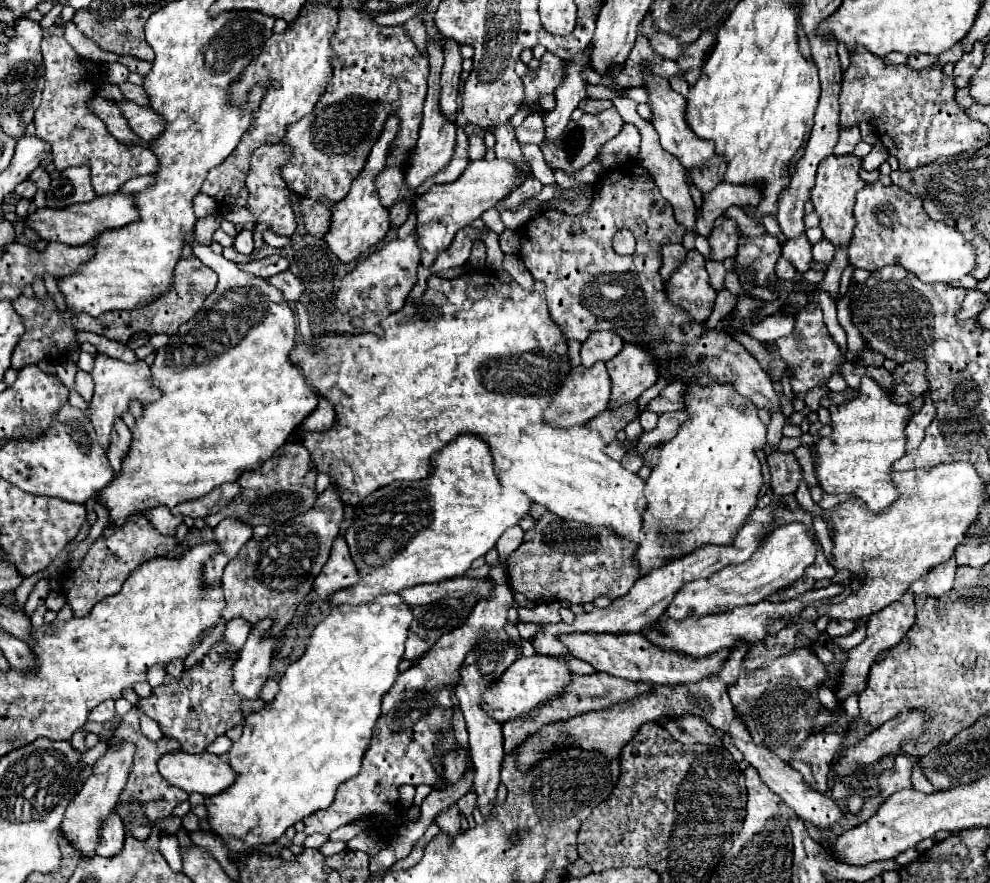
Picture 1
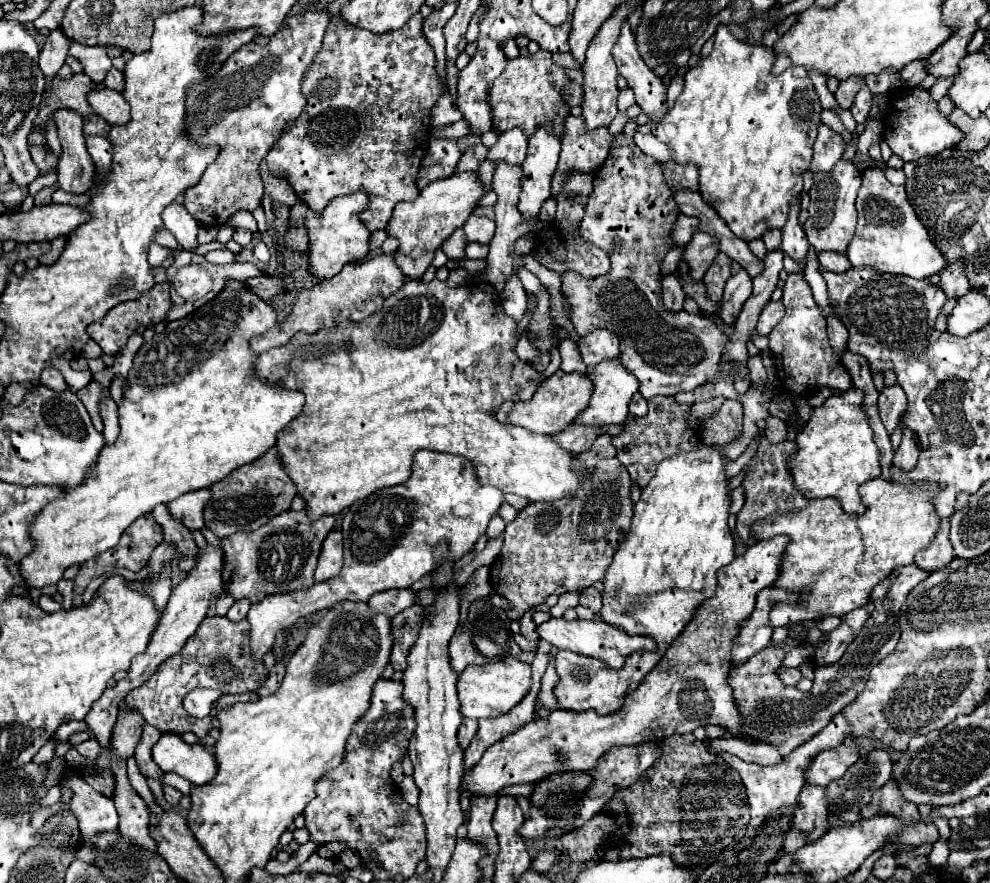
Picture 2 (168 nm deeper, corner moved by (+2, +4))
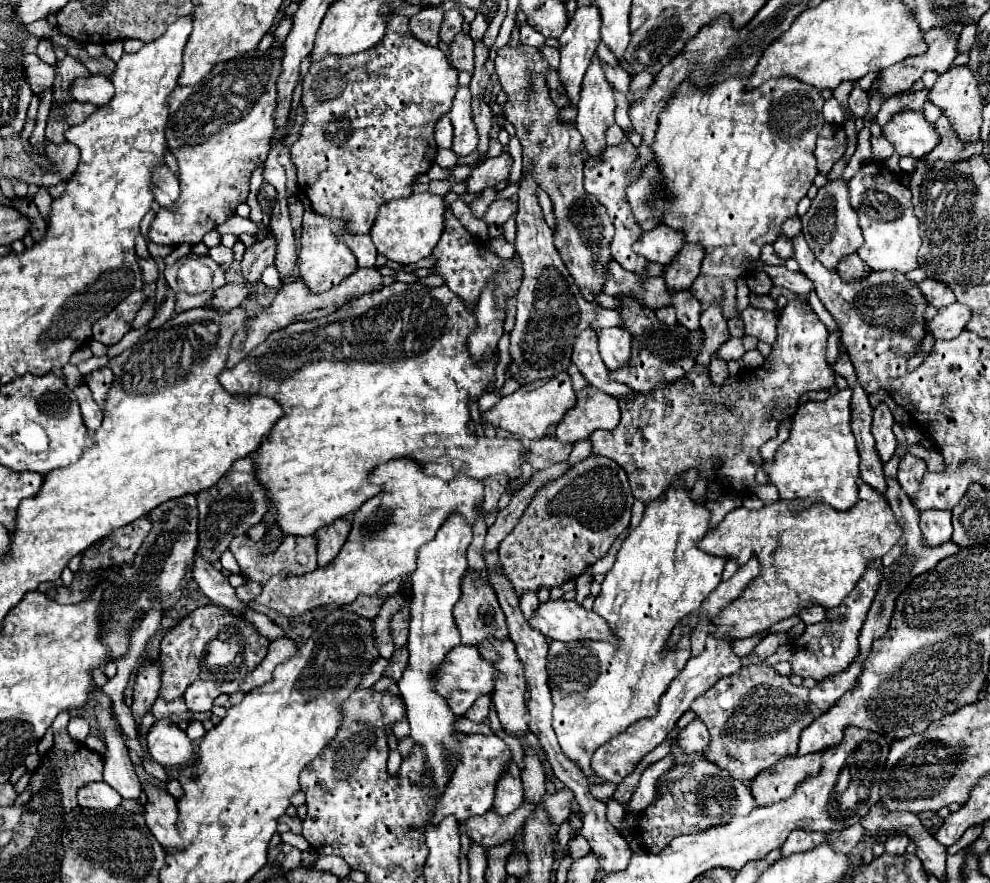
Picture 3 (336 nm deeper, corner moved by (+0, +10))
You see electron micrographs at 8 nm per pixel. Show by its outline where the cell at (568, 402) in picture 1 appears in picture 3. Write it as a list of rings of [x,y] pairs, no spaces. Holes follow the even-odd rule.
[[[562,372],[554,378],[526,384],[526,386],[518,388],[514,394],[500,398],[496,406],[492,406],[490,410],[486,410],[482,414],[480,422],[484,426],[490,424],[494,428],[502,428],[518,438],[524,438],[524,440],[538,440],[546,434],[548,426],[558,424],[564,418],[566,410],[570,410],[574,404],[576,404],[576,394],[574,394],[570,376],[566,372]]]

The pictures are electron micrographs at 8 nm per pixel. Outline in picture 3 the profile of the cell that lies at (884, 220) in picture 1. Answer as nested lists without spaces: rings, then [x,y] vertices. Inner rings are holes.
[[[864,164],[848,182],[850,204],[858,212],[858,222],[864,234],[864,244],[858,248],[858,256],[872,270],[896,270],[910,272],[918,268],[920,234],[918,220],[912,212],[910,190],[884,166],[884,164]]]

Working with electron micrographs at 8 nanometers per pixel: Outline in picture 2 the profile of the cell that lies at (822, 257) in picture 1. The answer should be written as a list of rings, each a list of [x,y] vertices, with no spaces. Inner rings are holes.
[[[836,252],[818,254],[818,262],[820,262],[822,268],[826,268],[830,272],[846,272],[848,268],[852,268],[848,258],[844,254],[836,254]]]

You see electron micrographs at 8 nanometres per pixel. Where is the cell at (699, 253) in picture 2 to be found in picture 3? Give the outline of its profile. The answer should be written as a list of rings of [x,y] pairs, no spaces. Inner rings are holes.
[[[684,244],[682,250],[674,256],[670,264],[664,266],[662,278],[666,280],[668,290],[688,290],[700,272],[704,258],[704,248],[698,244]]]

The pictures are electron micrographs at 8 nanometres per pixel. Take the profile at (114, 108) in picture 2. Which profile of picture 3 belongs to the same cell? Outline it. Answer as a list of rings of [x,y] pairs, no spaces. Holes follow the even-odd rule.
[[[88,76],[82,80],[74,80],[70,84],[70,96],[76,102],[90,102],[94,106],[104,106],[114,96],[114,86],[106,76]]]

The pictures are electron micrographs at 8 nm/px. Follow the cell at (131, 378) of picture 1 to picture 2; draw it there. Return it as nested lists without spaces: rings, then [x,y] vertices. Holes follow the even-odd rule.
[[[92,380],[86,388],[82,388],[82,390],[78,390],[78,392],[76,392],[76,394],[78,394],[78,398],[82,400],[82,404],[86,406],[88,414],[90,414],[90,418],[92,418],[92,424],[94,424],[94,428],[96,428],[98,432],[102,432],[100,402],[102,402],[104,392],[108,392],[108,390],[110,390],[110,386],[102,386],[100,382]]]

